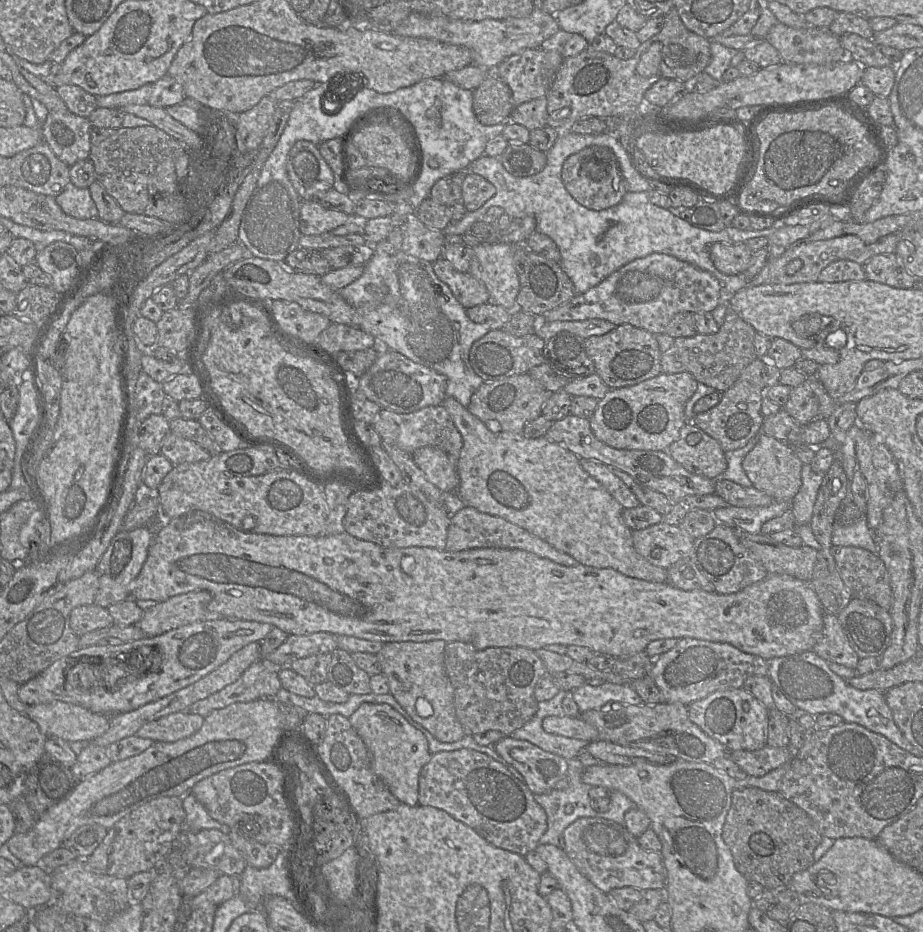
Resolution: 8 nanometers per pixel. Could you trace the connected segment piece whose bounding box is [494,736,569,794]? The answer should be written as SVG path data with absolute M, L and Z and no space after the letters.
M505 736L494 745L495 751L523 776L533 794L545 794L566 777L569 762L526 740Z

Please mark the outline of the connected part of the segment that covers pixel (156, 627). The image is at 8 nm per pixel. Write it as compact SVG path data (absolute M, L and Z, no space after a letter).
M193 591L149 604L136 625L147 636L156 636L190 623L222 618L207 610L211 598L208 591Z

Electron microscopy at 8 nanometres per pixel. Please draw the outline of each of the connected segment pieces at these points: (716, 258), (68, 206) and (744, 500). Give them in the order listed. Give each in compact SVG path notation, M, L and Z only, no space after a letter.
M715 242L710 246L710 256L715 267L727 275L744 273L752 255L753 252L745 242L735 244Z
M70 182L64 191L55 197L63 212L76 219L98 218L98 210L89 189L78 188Z
M723 478L715 480L715 494L728 505L740 508L769 506L775 501L754 487L743 487Z

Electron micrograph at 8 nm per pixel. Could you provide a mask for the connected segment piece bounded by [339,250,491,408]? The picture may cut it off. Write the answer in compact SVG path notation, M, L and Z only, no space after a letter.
M401 250L393 255L374 253L364 265L363 274L339 293L361 316L360 329L384 341L389 350L399 352L410 360L444 375L447 378L446 397L456 399L465 408L469 406L472 395L484 382L472 369L469 352L473 343L491 329L468 317L467 309L455 298L449 286L438 278L431 262Z

